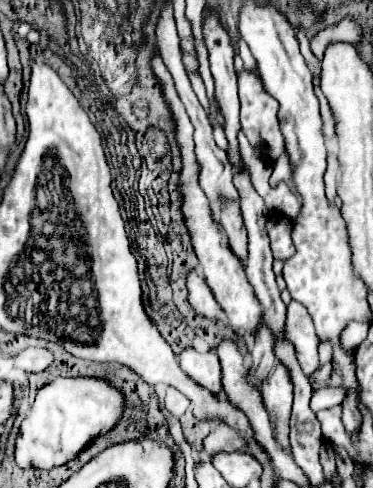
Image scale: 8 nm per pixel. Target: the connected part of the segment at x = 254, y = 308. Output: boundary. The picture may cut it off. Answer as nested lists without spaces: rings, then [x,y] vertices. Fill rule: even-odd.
[[[158,53],[152,55],[150,65],[152,65],[152,71],[154,71],[160,87],[162,87],[164,101],[168,103],[168,109],[172,113],[172,121],[176,125],[176,143],[178,143],[180,157],[182,157],[182,169],[180,169],[180,179],[178,179],[178,189],[180,189],[180,195],[182,195],[182,215],[184,215],[188,233],[192,237],[192,245],[194,245],[194,253],[198,255],[200,269],[204,271],[206,283],[214,291],[214,297],[220,303],[220,307],[224,309],[224,313],[228,317],[228,325],[236,331],[236,335],[242,335],[242,331],[250,331],[252,333],[258,327],[260,319],[262,319],[260,301],[256,299],[254,289],[252,289],[250,281],[246,279],[242,261],[232,253],[232,249],[230,249],[230,245],[228,245],[228,241],[224,237],[224,231],[222,231],[220,223],[214,217],[212,205],[210,205],[206,193],[202,191],[202,187],[198,183],[200,165],[198,165],[196,153],[194,153],[194,125],[190,123],[190,117],[188,117],[188,113],[186,113],[186,109],[184,109],[184,105],[182,105],[182,101],[178,97],[178,91],[174,87],[172,75],[170,75],[168,67],[164,65],[164,61],[162,61],[162,57]]]

